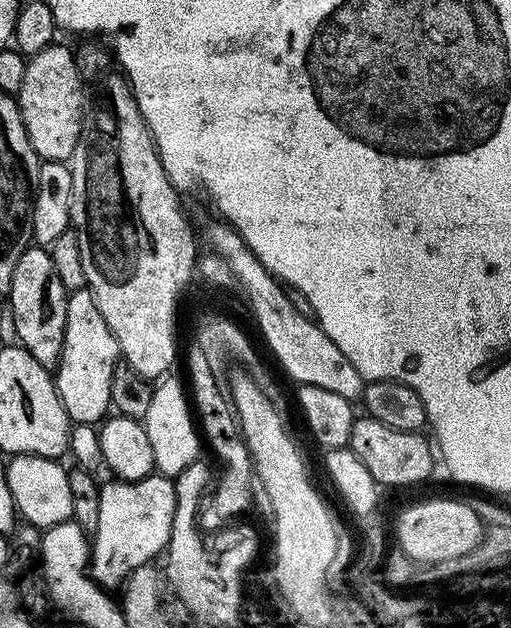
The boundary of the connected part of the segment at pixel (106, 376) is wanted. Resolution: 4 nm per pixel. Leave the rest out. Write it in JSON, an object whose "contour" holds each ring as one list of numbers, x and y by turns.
{"contour":[[82,290,72,293,67,306,63,350,55,369,55,379,63,410,67,410,74,425,96,425,106,419,111,408,111,378,117,363,117,339,115,334,111,334,107,322,103,322,103,314,99,314,99,306,92,292]]}

